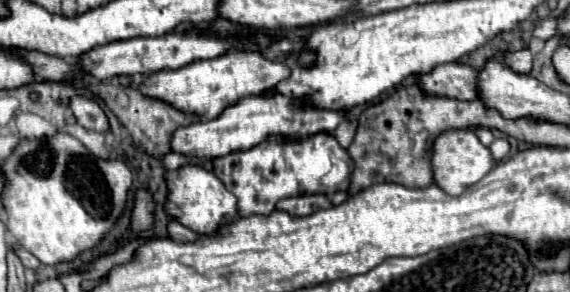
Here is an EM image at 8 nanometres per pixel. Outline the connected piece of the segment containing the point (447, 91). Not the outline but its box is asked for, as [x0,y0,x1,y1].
[420,64,478,100]

